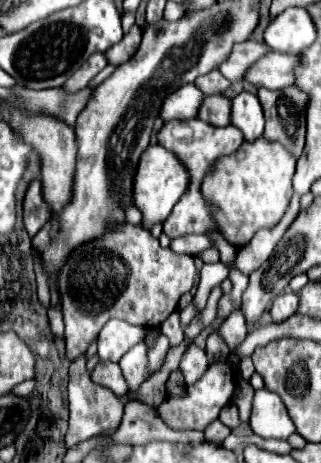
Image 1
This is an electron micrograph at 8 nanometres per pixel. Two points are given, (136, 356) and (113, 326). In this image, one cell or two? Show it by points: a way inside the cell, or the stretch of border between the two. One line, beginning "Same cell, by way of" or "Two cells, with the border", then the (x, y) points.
Two cells, with the border (119, 364), (122, 356), (132, 346), (145, 339)

